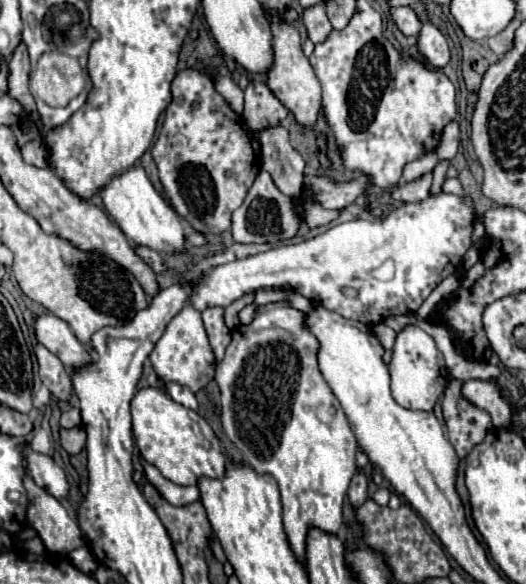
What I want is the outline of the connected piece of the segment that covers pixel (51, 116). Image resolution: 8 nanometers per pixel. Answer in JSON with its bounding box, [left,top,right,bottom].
[38,95,86,129]

